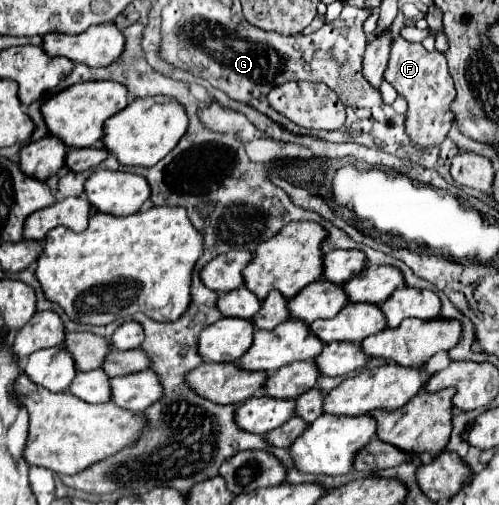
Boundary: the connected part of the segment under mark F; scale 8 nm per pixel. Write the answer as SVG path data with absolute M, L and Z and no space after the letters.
M395 37L391 43L391 57L385 79L397 89L399 97L407 101L405 129L413 143L417 143L419 147L439 145L439 141L443 141L451 129L451 101L455 99L455 85L449 75L445 55L437 51L429 53L421 43L409 43L403 37Z

